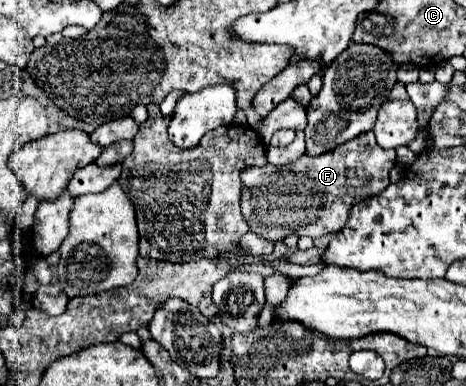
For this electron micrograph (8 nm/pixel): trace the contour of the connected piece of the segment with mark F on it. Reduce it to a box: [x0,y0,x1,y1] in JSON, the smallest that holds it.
[241,131,395,243]

